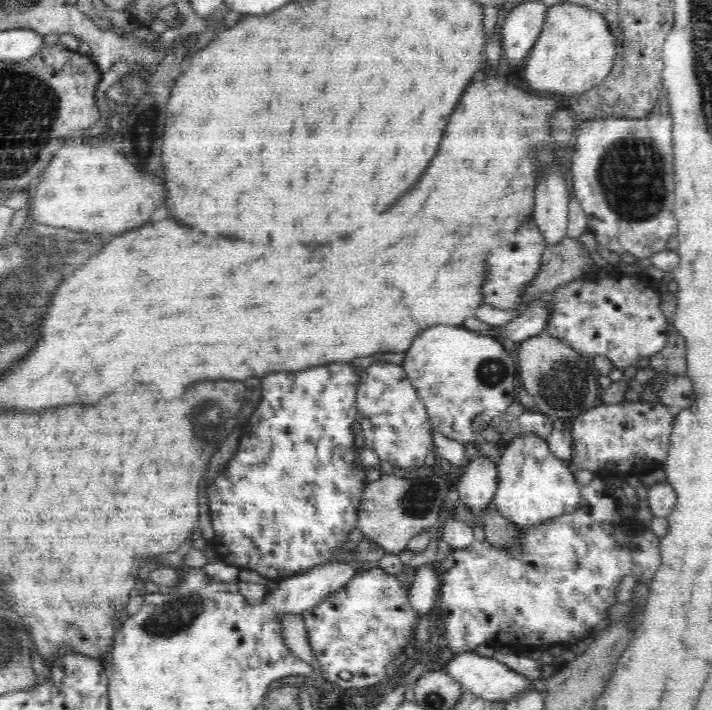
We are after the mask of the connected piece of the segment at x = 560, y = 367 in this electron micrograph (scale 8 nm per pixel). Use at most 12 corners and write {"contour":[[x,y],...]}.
{"contour":[[545,331],[520,342],[535,410],[569,423],[603,404],[592,359]]}

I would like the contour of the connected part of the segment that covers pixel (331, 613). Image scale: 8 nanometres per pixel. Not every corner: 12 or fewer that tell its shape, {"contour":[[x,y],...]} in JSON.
{"contour":[[362,571],[301,617],[334,687],[362,688],[419,626],[412,580]]}

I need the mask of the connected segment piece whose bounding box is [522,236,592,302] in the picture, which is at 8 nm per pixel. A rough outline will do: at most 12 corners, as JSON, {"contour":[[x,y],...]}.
{"contour":[[566,237],[544,249],[522,299],[534,301],[591,271],[592,257]]}

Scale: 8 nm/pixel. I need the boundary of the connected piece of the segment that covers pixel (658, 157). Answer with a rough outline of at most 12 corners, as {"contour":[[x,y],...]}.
{"contour":[[671,114],[579,121],[567,159],[597,242],[678,232]]}

